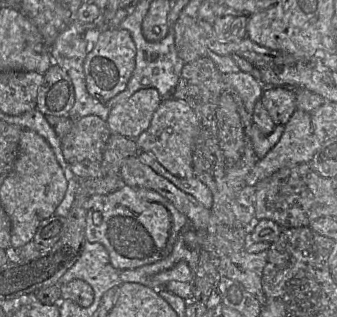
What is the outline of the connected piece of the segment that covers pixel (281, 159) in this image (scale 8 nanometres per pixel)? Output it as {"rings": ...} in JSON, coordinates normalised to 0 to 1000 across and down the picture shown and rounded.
{"rings":[[[878,344],[828,445],[736,549],[730,584],[757,587],[840,527],[917,514],[953,454],[932,420],[920,356]]]}

